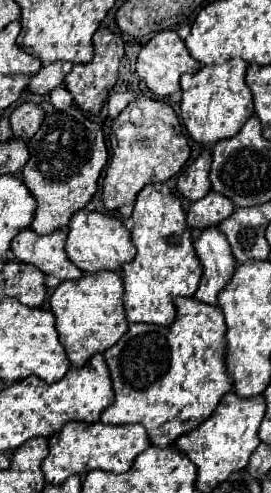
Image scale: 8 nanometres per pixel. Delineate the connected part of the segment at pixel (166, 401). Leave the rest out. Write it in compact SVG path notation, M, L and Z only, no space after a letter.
M177 298L175 304L177 304L177 320L171 326L161 328L161 326L155 326L155 324L131 324L129 326L129 332L113 348L109 348L103 354L105 356L105 362L109 366L109 372L111 372L111 382L113 382L113 390L115 390L115 402L107 410L103 410L101 422L103 424L141 424L141 426L145 426L151 444L153 446L159 446L159 448L167 448L167 446L175 444L175 440L179 436L183 436L185 432L195 430L201 422L205 422L215 412L215 408L221 402L221 398L233 390L233 378L229 376L227 366L225 366L225 356L227 356L227 340L225 340L225 334L227 334L227 326L225 326L223 312L219 308L215 308L215 306L207 306L207 304L199 302L197 298Z

